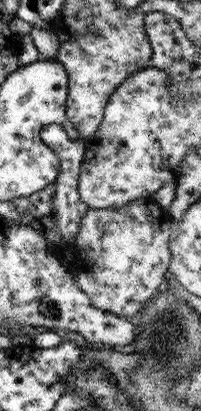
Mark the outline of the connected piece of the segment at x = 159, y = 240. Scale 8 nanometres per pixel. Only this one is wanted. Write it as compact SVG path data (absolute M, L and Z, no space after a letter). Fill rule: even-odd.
M152 197L138 198L120 206L120 208L89 208L80 221L79 233L76 236L78 261L73 266L77 279L75 285L88 295L96 309L119 314L124 318L136 315L140 307L151 301L152 295L164 281L171 263L171 225L172 216L164 207L160 207Z

